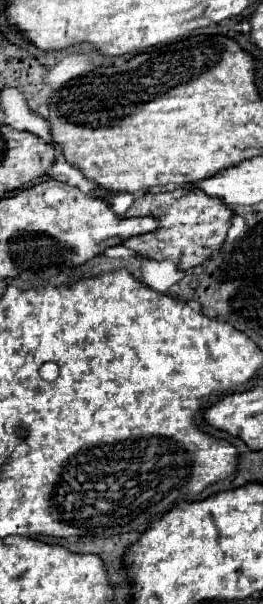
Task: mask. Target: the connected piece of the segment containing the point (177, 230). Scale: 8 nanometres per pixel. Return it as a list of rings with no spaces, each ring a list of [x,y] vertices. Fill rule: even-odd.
[[[197,188],[187,194],[181,194],[179,198],[177,198],[177,192],[141,194],[133,202],[133,206],[127,210],[125,216],[157,216],[159,218],[157,230],[149,232],[149,234],[133,236],[123,242],[125,246],[133,248],[135,252],[139,252],[147,258],[173,260],[175,264],[179,264],[179,268],[191,270],[191,268],[203,264],[205,260],[209,260],[211,254],[223,246],[223,242],[227,238],[227,230],[231,226],[233,212],[221,198],[207,196],[205,192],[201,192]]]

